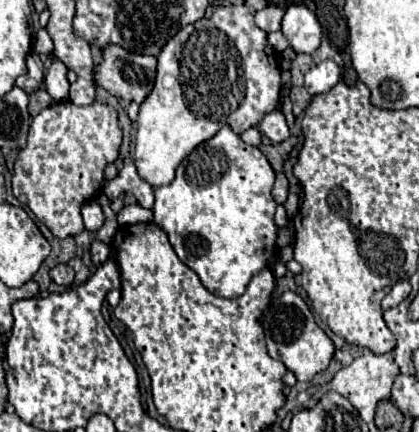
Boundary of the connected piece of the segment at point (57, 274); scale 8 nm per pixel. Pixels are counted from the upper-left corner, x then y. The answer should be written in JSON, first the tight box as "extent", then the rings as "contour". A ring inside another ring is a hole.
{"extent":[49,264,75,288],"contour":[[[57,264],[55,268],[51,268],[49,276],[53,278],[53,282],[57,282],[57,284],[61,284],[61,286],[67,286],[67,288],[73,286],[73,280],[75,280],[75,272],[73,272],[73,268],[67,266],[67,264]]]}

